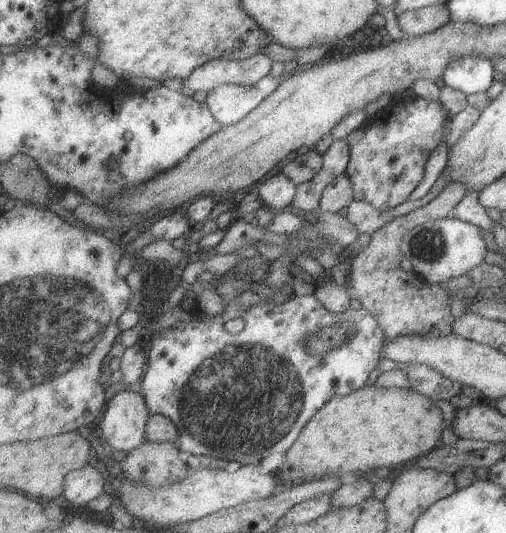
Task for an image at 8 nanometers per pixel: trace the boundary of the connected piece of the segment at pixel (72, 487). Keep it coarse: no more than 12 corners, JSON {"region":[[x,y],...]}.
{"region":[[90,464],[64,476],[62,497],[84,505],[102,492]]}

